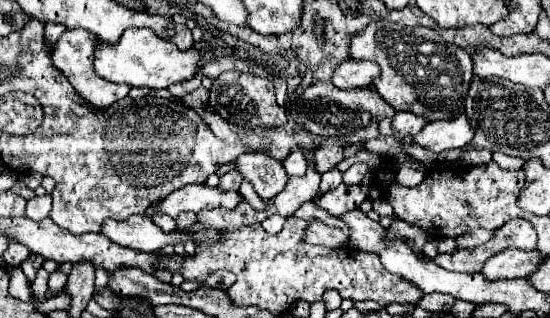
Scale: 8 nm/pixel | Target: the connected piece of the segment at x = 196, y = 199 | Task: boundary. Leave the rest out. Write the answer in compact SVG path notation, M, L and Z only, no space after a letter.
M186 185L178 191L170 193L166 199L162 199L156 205L148 207L148 217L156 213L166 213L172 219L176 219L180 213L198 213L200 209L212 209L212 207L236 207L240 201L240 195L236 191L222 193L216 187L206 185Z

